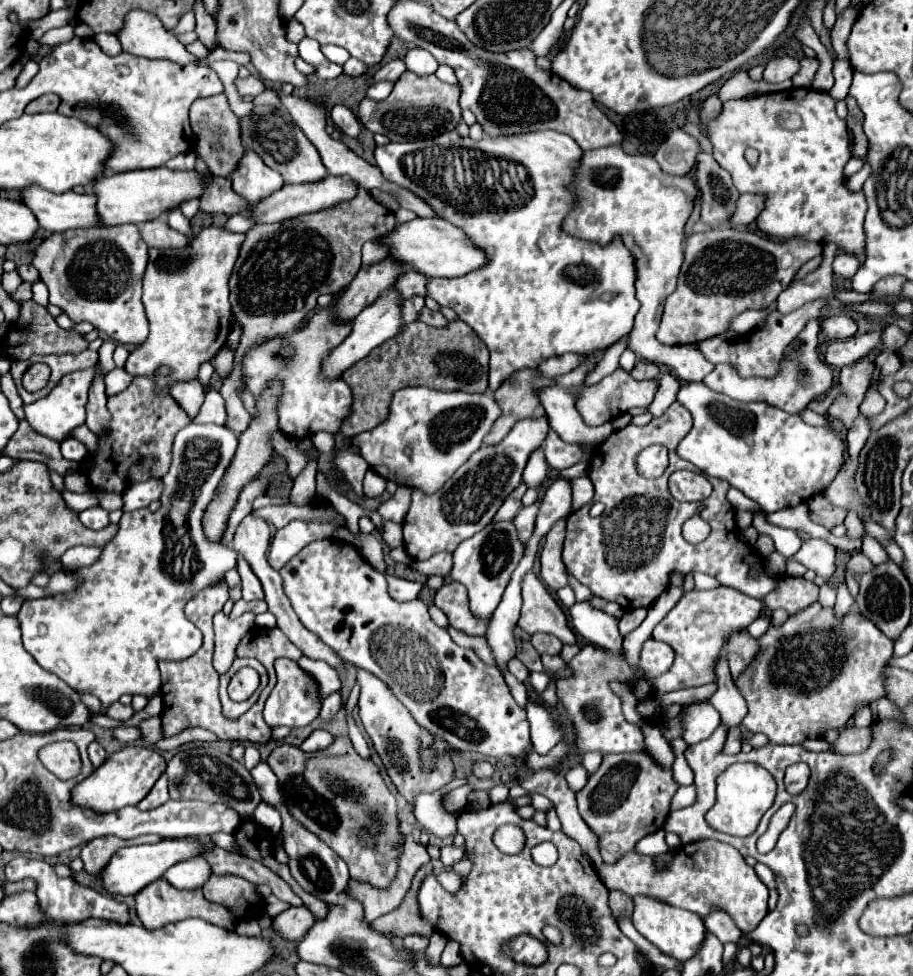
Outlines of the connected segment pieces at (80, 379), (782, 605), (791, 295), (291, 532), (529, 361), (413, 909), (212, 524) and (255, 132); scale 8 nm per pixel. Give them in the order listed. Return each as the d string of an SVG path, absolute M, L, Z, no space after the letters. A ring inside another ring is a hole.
M106 339L100 347L100 361L98 365L94 365L92 369L84 369L84 371L74 371L74 373L68 373L64 375L64 379L60 379L60 383L42 399L30 403L30 405L24 405L24 411L26 411L26 421L30 423L30 427L34 431L38 431L40 435L46 435L54 441L64 441L68 437L72 437L72 431L78 427L78 425L84 425L84 407L86 407L86 399L88 399L88 389L92 385L92 379L96 377L96 373L100 373L102 377L112 371L116 365L112 361L112 353L114 353L114 347L116 343Z
M776 577L778 587L765 597L765 605L771 611L786 609L788 615L796 615L818 601L818 585L806 581L804 577Z
M824 245L822 263L804 279L790 283L778 297L778 311L790 313L808 301L832 295L832 261L838 253L836 245Z
M294 519L286 527L276 531L276 539L272 539L268 563L274 569L282 569L284 563L290 561L304 545L308 545L314 539L326 539L332 537L334 531L340 529L334 521L302 521Z
M444 131L442 135L426 141L388 143L384 147L378 145L374 151L376 165L388 181L420 195L420 199L424 199L438 217L442 217L446 211L446 219L452 221L452 225L460 227L464 235L468 235L468 239L488 257L484 267L478 267L468 275L456 279L428 279L426 287L428 297L438 301L438 305L442 307L454 309L456 315L466 321L488 345L492 391L496 391L500 383L504 383L504 379L510 379L510 375L514 375L516 371L536 369L538 363L548 357L564 353L576 353L580 357L586 357L594 351L608 349L622 335L632 331L634 315L638 313L640 303L634 297L636 271L634 259L628 249L618 239L612 241L608 247L600 247L598 243L574 239L560 229L562 219L572 207L568 179L572 179L572 167L578 163L576 159L580 159L580 155L582 149L568 135L558 131L530 131L520 135L502 135L500 139L484 135L480 141L460 137L456 131ZM432 147L460 147L458 151L462 153L460 159L464 167L462 187L456 179L448 183L434 181L434 187L430 191L428 187L420 185L420 181L406 177L402 165L404 155ZM518 165L522 165L526 173L518 173ZM506 177L510 177L510 185L506 183Z
M430 863L420 867L420 871L416 871L416 875L412 879L412 885L408 889L408 895L404 897L400 907L392 909L388 915L382 915L380 919L374 919L372 921L372 929L384 931L384 935L394 935L394 937L404 937L404 935L424 935L424 937L430 937L434 931L420 917L418 901L416 901L418 887L420 887L422 879L426 875L430 875L430 873L432 873L432 865Z
M272 379L268 381L268 385L264 387L264 391L260 393L260 397L256 397L256 415L252 417L248 429L244 433L240 433L238 437L238 449L236 455L230 463L230 469L224 473L224 479L220 481L220 487L216 489L216 495L212 497L212 503L208 505L208 511L204 513L202 519L202 527L204 527L204 535L208 541L220 541L224 535L224 527L228 523L228 515L236 505L236 499L240 495L240 491L244 489L244 485L248 481L252 481L270 461L274 449L272 449L272 433L278 429L278 415L276 415L276 403L280 401L282 395L282 381L280 379Z
M254 107L252 115L244 117L240 121L242 125L242 141L246 147L256 151L262 161L270 167L276 169L284 183L318 183L324 179L326 169L320 161L320 155L316 147L306 139L306 135L296 127L292 117L284 111L284 107L274 109L274 107Z

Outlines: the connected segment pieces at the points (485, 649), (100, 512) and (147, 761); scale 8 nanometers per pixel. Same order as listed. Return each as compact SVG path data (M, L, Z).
M448 629L452 641L460 647L466 647L466 649L472 649L484 663L490 663L490 665L496 665L491 649L487 644L486 637L466 635L466 633L454 633L454 629Z
M100 505L90 507L90 509L86 509L86 511L80 513L80 521L82 521L88 529L94 529L94 531L104 529L104 527L108 525L108 511L102 509Z
M128 745L108 755L106 761L98 769L94 769L88 779L80 781L80 785L72 789L72 805L88 807L96 813L108 813L108 811L118 811L126 805L138 805L154 787L156 779L162 775L164 769L166 761L156 749L142 745Z

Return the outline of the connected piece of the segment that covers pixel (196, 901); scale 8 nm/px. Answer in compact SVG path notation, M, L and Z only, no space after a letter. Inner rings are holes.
M164 877L156 879L156 883L144 887L142 891L136 893L136 915L146 929L158 929L158 927L164 927L168 923L176 923L176 921L182 921L188 917L200 917L200 919L204 919L212 925L224 927L224 929L236 927L236 919L230 915L230 911L224 905L210 903L208 899L204 899L202 891L180 891L180 889L172 887Z

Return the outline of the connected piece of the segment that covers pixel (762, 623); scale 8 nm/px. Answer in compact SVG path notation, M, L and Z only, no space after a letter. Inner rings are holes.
M760 615L760 617L748 627L748 633L750 633L754 639L760 639L768 627L770 627L770 617L768 617L768 615Z

